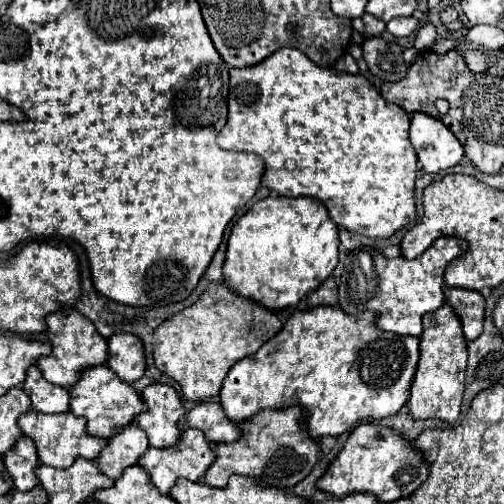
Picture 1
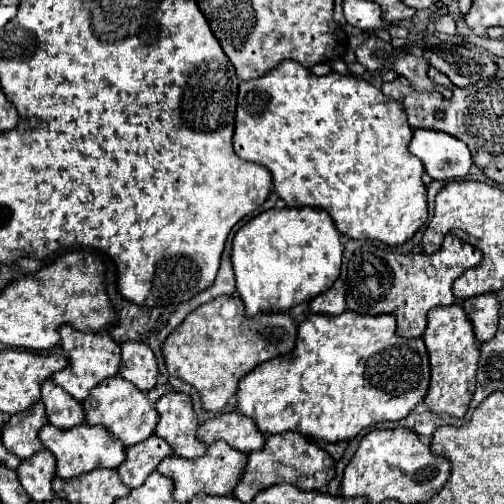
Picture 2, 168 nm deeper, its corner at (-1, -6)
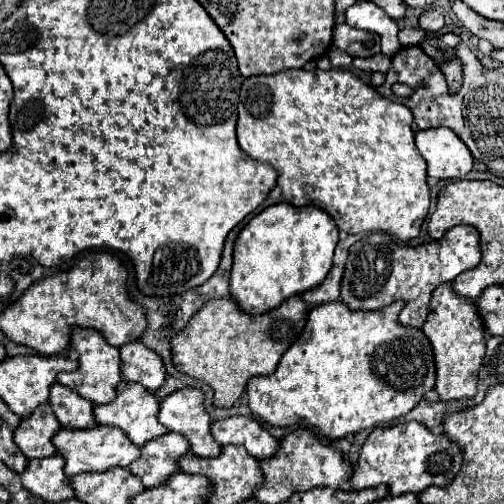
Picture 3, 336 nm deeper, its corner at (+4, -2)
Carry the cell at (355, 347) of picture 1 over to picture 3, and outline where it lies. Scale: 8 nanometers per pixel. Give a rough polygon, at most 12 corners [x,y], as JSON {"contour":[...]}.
{"contour":[[404,301],[310,309],[252,415],[342,439],[434,387]]}

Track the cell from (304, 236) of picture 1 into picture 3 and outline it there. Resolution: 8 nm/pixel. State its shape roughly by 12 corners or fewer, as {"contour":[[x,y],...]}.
{"contour":[[270,205],[236,237],[230,295],[250,315],[326,279],[338,227]]}

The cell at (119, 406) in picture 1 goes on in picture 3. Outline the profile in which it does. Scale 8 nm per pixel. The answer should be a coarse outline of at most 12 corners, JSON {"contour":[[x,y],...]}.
{"contour":[[122,381],[112,403],[94,405],[98,425],[120,427],[132,443],[164,435],[160,403]]}

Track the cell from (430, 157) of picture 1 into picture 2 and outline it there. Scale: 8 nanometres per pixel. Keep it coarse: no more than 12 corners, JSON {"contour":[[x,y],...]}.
{"contour":[[413,131],[409,149],[433,179],[463,179],[467,145],[443,131]]}

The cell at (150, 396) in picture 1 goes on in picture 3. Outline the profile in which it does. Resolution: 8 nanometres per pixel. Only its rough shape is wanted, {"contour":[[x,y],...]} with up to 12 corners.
{"contour":[[178,389],[158,419],[184,435],[194,455],[216,457],[200,389]]}

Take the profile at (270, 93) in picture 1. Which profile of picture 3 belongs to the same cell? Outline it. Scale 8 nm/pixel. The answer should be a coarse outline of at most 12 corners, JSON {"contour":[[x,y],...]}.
{"contour":[[346,69],[242,81],[236,135],[290,205],[408,241],[404,103]]}

